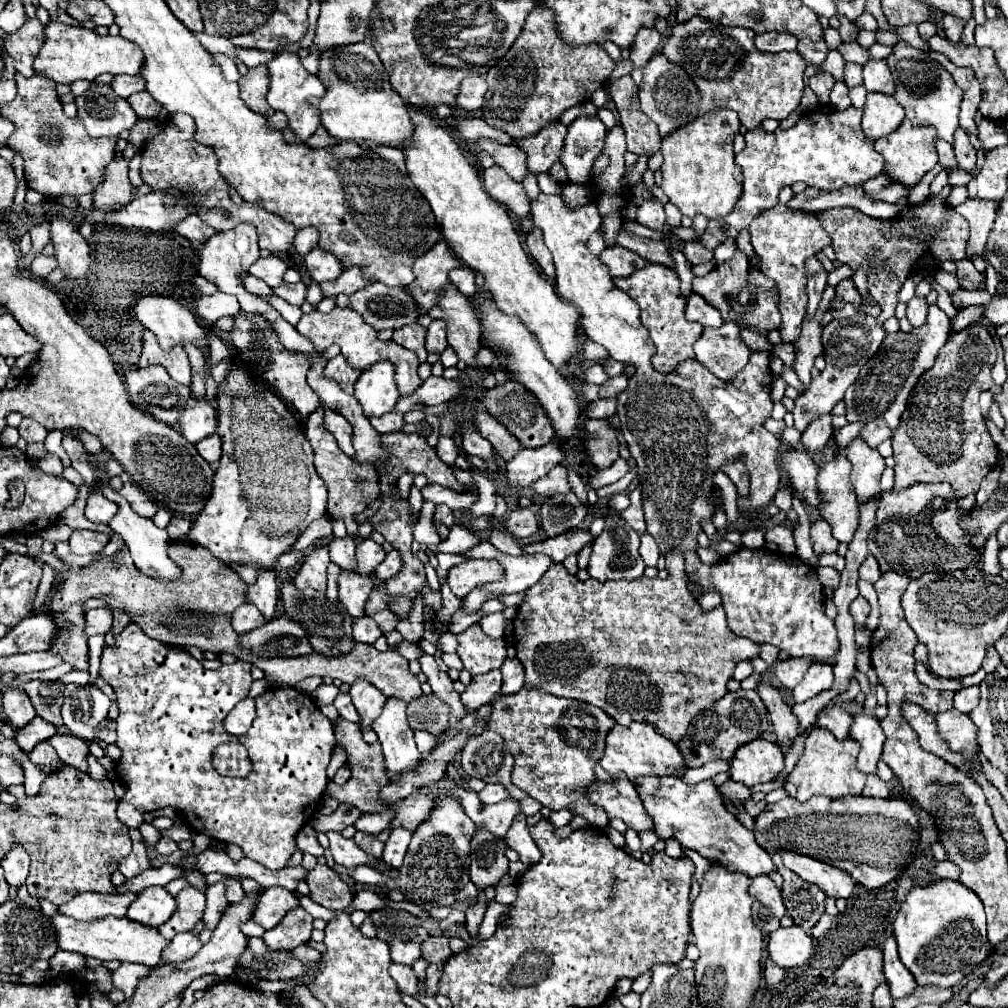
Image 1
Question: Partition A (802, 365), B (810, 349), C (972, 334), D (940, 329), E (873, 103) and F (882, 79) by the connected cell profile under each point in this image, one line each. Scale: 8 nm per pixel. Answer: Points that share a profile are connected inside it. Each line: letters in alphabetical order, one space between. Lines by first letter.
A B
C
D
E
F

